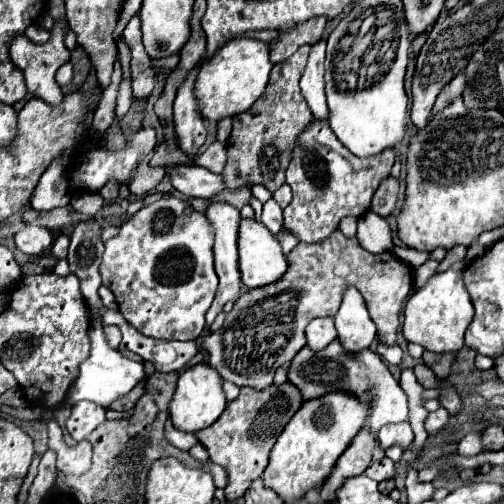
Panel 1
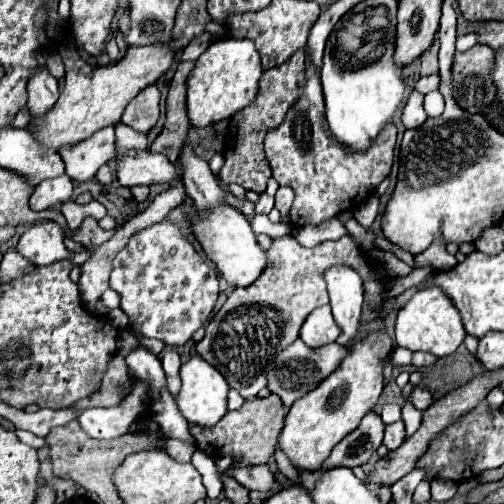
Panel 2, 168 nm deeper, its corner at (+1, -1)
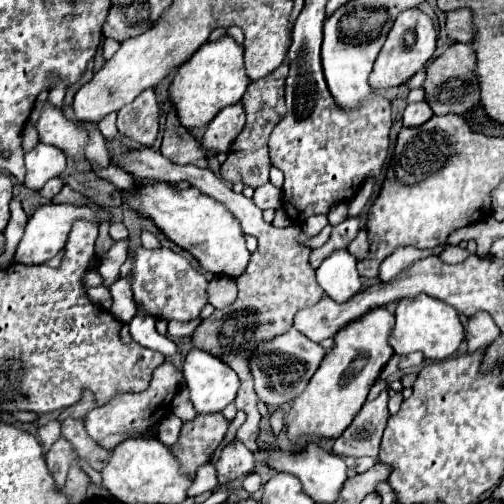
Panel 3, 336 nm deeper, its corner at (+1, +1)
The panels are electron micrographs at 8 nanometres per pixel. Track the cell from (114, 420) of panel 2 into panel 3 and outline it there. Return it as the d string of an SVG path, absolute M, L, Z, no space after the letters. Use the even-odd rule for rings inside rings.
M166 360L162 366L158 366L154 370L154 376L152 376L152 382L150 386L144 390L144 392L138 392L138 394L128 394L128 392L120 392L118 396L114 396L114 400L110 400L106 406L100 406L100 408L94 408L84 426L86 426L86 432L98 440L98 438L104 438L104 436L110 436L110 434L126 434L126 432L142 432L142 434L148 434L150 428L154 428L166 414L170 414L170 406L172 406L172 398L176 396L176 390L178 386L184 382L184 376L182 372L170 362Z

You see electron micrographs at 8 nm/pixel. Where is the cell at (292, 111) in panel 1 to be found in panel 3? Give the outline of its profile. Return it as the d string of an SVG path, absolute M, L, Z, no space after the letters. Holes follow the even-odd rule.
M280 64L268 76L254 80L244 92L242 104L246 110L246 126L238 134L238 138L232 142L228 160L220 168L220 174L224 180L228 182L242 180L246 186L252 186L252 188L258 188L268 182L268 170L272 166L270 156L268 156L268 138L270 138L270 132L274 130L274 124L278 124L278 120L286 114L286 104L284 104L286 74L288 74L288 64Z

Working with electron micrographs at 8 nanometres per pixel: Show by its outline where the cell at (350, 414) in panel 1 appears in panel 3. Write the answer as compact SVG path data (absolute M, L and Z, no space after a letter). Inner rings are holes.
M374 308L374 312L362 316L354 324L346 324L338 336L334 336L332 350L324 356L320 368L310 378L306 390L294 400L290 414L286 416L288 438L296 442L300 436L326 436L336 438L350 426L366 396L380 376L380 370L394 354L388 344L388 336L394 328L394 314L388 308Z

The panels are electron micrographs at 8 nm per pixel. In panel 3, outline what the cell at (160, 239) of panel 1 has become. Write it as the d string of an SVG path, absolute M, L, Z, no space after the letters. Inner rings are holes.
M138 248L134 252L134 298L142 304L142 308L154 316L154 318L166 318L166 320L180 320L190 322L198 318L200 310L206 304L206 276L198 274L186 258L172 252L170 248L158 248L158 250L146 250Z

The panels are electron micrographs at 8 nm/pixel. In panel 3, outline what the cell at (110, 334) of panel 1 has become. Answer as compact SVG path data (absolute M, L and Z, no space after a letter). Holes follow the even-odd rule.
M52 420L52 422L48 422L48 424L44 424L44 426L38 428L38 438L40 438L42 446L44 446L44 454L50 450L50 446L60 438L60 435L61 425L56 420Z

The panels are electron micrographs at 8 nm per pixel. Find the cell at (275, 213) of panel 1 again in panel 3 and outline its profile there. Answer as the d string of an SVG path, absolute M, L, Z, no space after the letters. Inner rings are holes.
M264 184L260 188L254 190L254 204L262 210L266 208L280 208L282 206L282 192L278 188L274 188L272 184Z

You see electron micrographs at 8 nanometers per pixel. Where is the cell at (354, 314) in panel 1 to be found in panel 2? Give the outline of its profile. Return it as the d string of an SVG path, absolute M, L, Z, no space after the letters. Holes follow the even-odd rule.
M332 266L326 272L330 306L336 324L340 326L342 334L336 342L350 346L360 328L360 314L362 314L362 278L348 266Z

